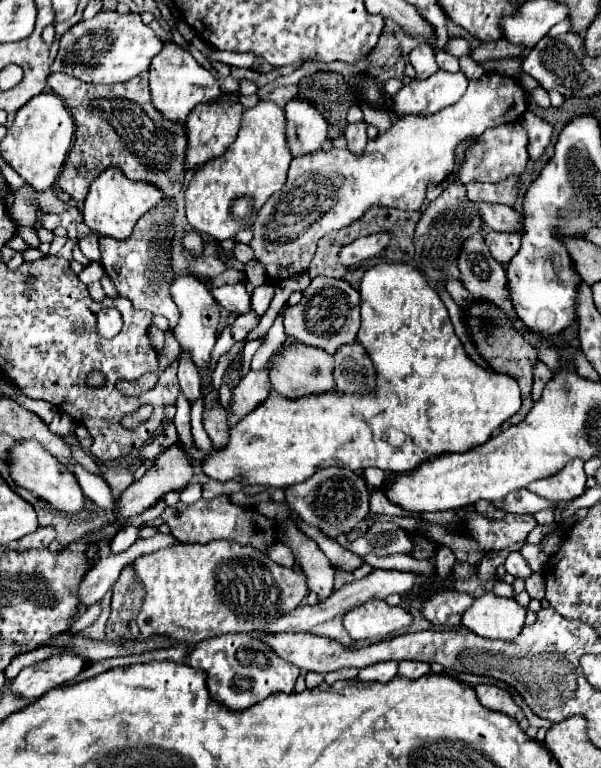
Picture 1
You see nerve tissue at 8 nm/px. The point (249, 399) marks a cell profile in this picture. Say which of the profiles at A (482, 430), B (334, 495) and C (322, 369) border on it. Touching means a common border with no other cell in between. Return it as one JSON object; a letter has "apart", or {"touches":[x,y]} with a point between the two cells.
{"A":{"touches":[253,408]},"B":"apart","C":{"touches":[267,375]}}

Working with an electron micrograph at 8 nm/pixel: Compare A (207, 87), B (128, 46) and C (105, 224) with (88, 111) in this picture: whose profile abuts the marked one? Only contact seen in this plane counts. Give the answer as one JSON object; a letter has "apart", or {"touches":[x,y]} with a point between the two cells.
{"A":{"touches":[157,108]},"B":{"touches":[96,83]},"C":{"touches":[126,176]}}

